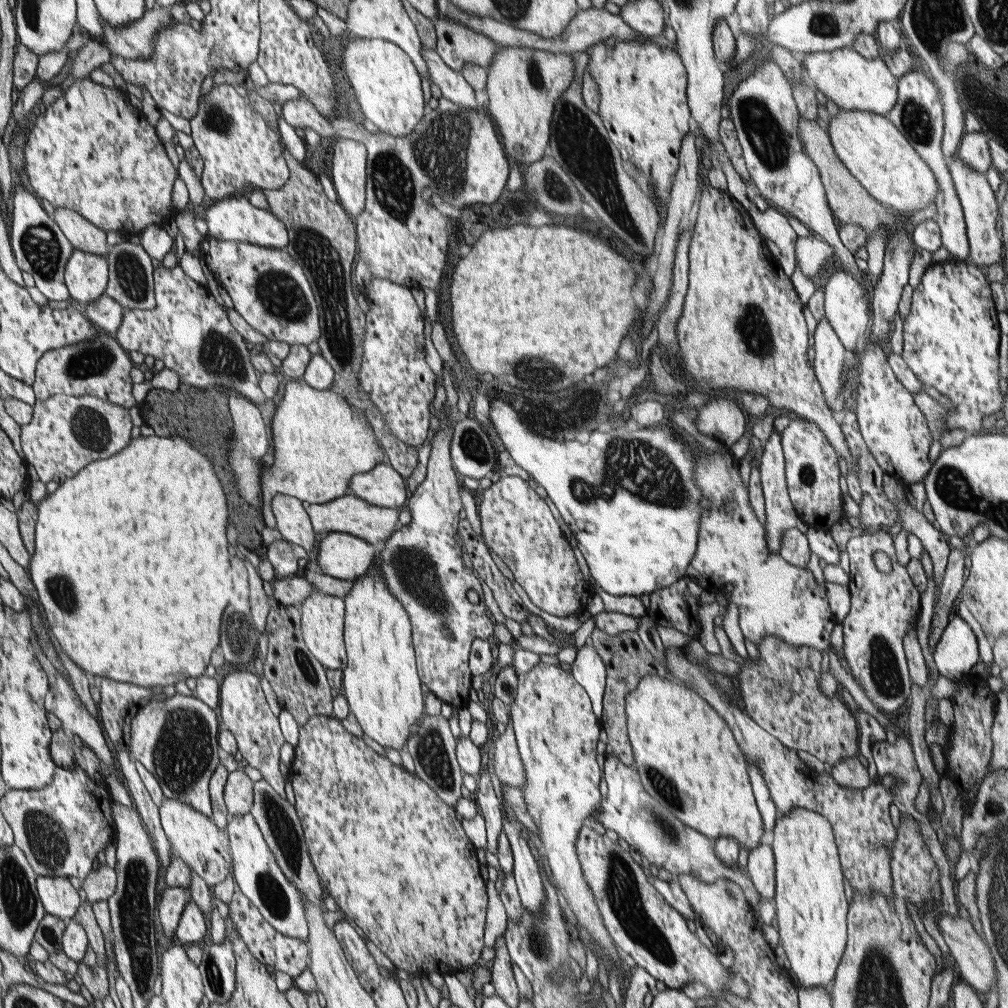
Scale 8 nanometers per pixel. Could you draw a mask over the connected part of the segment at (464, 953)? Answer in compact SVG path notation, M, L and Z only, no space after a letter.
M311 716L299 728L299 742L295 746L295 756L289 766L289 782L295 794L295 810L299 810L299 818L303 818L303 836L307 838L307 846L311 846L311 862L315 862L315 870L319 870L319 878L323 878L323 888L335 900L335 904L345 912L355 926L363 930L367 940L371 940L391 962L393 970L405 970L411 976L421 976L429 972L437 974L457 974L459 970L471 970L481 964L483 946L483 922L487 916L487 888L479 874L479 864L475 858L475 846L467 838L467 830L463 830L463 818L455 812L455 806L445 804L433 788L429 788L419 776L407 772L403 766L391 764L385 756L375 754L361 738L347 732L341 720L333 716Z

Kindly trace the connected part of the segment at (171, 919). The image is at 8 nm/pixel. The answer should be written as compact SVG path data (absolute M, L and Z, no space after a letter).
M167 888L159 898L159 924L165 938L171 938L177 930L179 916L185 904L191 900L191 892L183 888Z

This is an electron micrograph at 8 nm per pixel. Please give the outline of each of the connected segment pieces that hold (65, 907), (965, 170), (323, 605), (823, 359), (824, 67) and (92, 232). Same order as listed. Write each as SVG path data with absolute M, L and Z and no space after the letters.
M37 876L35 894L43 904L45 912L59 920L71 920L71 916L75 914L75 908L79 906L77 890L69 884L69 878Z
M953 156L953 160L947 164L947 168L953 178L953 186L955 186L957 198L963 208L963 218L965 218L965 236L967 236L967 244L969 244L969 254L963 262L973 264L975 268L983 268L983 270L991 264L999 264L1003 260L1003 242L995 228L999 204L995 202L995 194L991 192L991 188L985 182L985 174L971 170L961 160L957 160L957 156Z
M309 594L303 602L297 604L301 610L301 638L315 660L325 670L343 670L347 666L347 650L343 642L343 622L345 622L345 604L339 596L329 594Z
M819 320L819 324L815 326L813 350L815 350L813 372L821 386L825 406L831 414L843 412L843 400L839 398L839 390L841 390L841 376L843 376L841 368L843 368L845 348L835 338L833 330L827 326L825 320Z
M851 48L813 52L799 58L801 58L801 68L805 72L805 78L813 88L817 88L827 96L831 106L839 106L847 110L859 108L879 116L887 116L897 102L897 78L891 74L891 70L883 64L881 58L863 60L861 54L857 54Z
M53 206L53 208L55 208L53 220L73 248L87 250L93 254L109 252L109 244L105 244L105 232L99 226L95 226L75 210L69 210L63 206Z

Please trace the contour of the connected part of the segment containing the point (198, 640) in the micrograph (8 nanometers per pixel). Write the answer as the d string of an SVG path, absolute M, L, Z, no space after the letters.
M143 436L143 438L135 438L125 450L119 450L119 454L113 454L111 458L103 458L103 460L95 460L87 466L83 466L83 470L79 470L73 478L67 478L65 482L59 484L59 488L55 492L47 492L47 496L43 500L39 500L37 504L37 522L35 522L35 536L33 536L33 548L35 552L31 554L31 560L29 560L29 568L25 568L35 592L37 592L37 600L45 612L45 620L49 624L49 630L53 634L53 638L59 642L59 648L61 652L77 666L81 668L87 678L109 678L113 682L125 682L125 684L133 684L133 686L141 686L141 688L153 688L153 686L167 686L167 684L173 684L179 682L179 680L185 680L185 678L195 678L195 676L201 676L207 662L209 662L209 656L213 652L213 648L217 646L217 640L221 638L219 634L219 618L223 618L223 610L225 610L225 604L227 604L227 598L231 594L231 582L227 578L227 566L229 566L229 556L227 556L227 540L225 540L225 524L229 524L227 516L229 516L229 510L225 510L225 498L223 498L225 492L221 492L221 486L207 462L207 458L203 458L197 450L193 450L185 440L181 438L157 438L157 436Z

